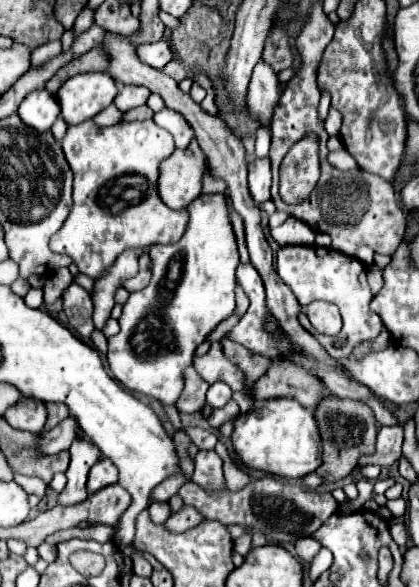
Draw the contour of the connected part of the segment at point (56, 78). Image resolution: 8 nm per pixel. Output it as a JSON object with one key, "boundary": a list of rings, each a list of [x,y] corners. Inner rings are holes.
{"boundary":[[[92,48],[90,52],[86,52],[84,56],[78,56],[74,60],[70,60],[70,64],[62,66],[48,82],[46,82],[46,90],[50,94],[56,94],[60,84],[76,74],[82,74],[82,72],[104,72],[106,70],[106,64],[108,64],[108,56],[106,52],[102,52],[102,48]]]}

